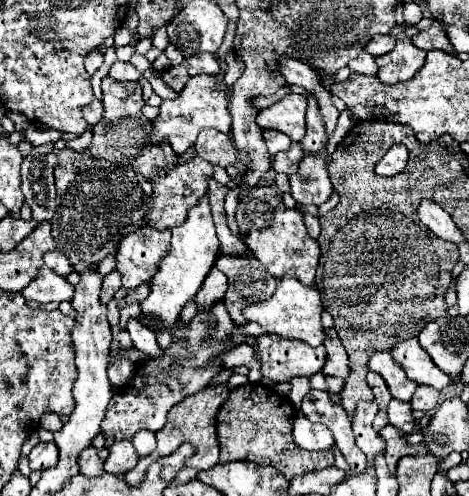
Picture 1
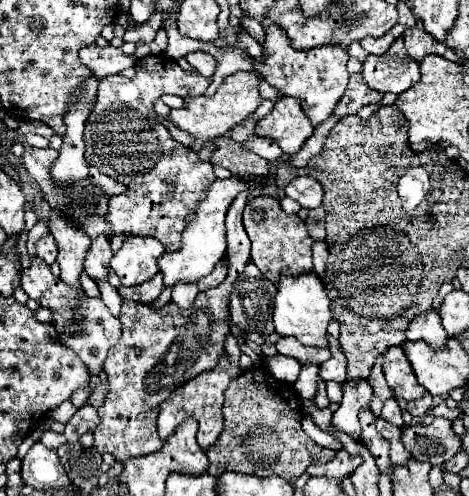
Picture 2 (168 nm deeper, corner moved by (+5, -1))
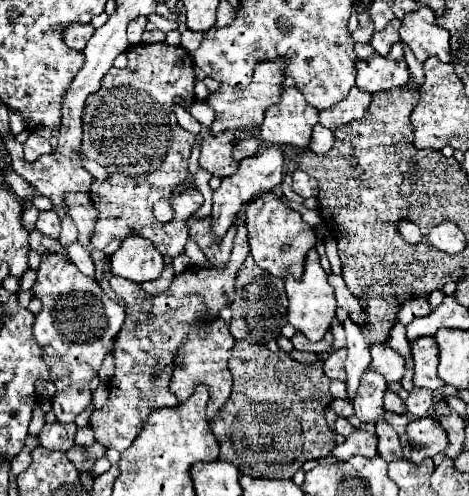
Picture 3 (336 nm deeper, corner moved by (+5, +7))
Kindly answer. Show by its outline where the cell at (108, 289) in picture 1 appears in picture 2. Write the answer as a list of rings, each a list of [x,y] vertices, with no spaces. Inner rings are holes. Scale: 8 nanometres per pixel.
[[[98,236],[92,246],[90,252],[86,256],[86,272],[88,276],[96,282],[108,282],[108,270],[110,270],[110,258],[112,258],[112,248],[110,248],[110,240],[106,236]]]

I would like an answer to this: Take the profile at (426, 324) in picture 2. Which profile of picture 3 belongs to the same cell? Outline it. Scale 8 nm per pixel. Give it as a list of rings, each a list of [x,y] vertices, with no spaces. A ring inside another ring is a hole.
[[[410,298],[410,300],[406,300],[406,302],[400,306],[396,320],[398,320],[400,324],[408,326],[414,318],[420,318],[420,316],[426,316],[426,314],[430,314],[430,304],[428,304],[428,300],[424,300],[424,298]]]

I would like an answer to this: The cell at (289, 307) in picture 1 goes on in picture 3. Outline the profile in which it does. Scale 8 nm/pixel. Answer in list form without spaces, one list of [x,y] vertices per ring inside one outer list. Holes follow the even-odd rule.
[[[312,248],[308,252],[304,276],[300,280],[286,276],[286,294],[288,294],[288,302],[290,302],[288,322],[298,332],[308,336],[312,342],[320,342],[324,338],[324,334],[330,330],[332,318],[336,316],[336,296],[334,296],[334,288],[328,284],[328,274],[320,266],[320,256],[318,256],[316,248]]]

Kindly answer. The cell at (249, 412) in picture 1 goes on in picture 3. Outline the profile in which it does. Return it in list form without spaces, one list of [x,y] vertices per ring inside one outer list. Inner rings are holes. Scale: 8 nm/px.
[[[236,340],[230,358],[230,372],[234,378],[232,394],[222,410],[210,420],[210,426],[220,442],[220,460],[232,462],[242,474],[252,478],[292,478],[296,470],[314,458],[324,458],[334,448],[334,432],[328,428],[324,410],[332,402],[328,390],[330,378],[322,372],[322,362],[300,364],[284,350],[270,352],[266,346]]]

